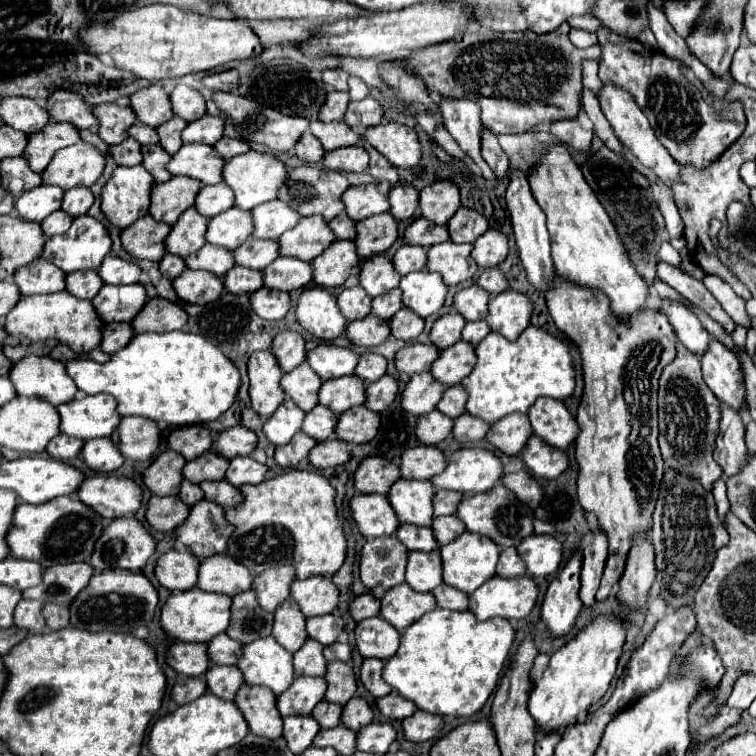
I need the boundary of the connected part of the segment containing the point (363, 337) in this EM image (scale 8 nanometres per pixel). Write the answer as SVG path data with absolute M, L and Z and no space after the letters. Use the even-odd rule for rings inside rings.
M368 315L360 321L350 321L346 335L354 347L370 349L386 341L390 335L390 323L386 319L378 319L376 315Z

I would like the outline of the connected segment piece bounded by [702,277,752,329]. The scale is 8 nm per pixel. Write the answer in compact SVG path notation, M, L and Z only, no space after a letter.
M704 277L702 283L706 285L706 289L722 303L724 311L736 321L736 325L742 325L746 329L750 329L752 321L746 313L746 307L744 307L744 299L740 299L730 287L728 283L724 283L722 279L716 279L716 277Z

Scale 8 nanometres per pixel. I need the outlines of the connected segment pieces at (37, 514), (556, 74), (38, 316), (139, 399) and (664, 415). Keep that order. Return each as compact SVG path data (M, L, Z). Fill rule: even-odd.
M64 497L52 499L52 503L44 505L18 505L14 513L14 525L8 533L8 545L14 557L32 559L44 563L44 567L52 567L58 563L74 563L86 561L92 551L94 543L100 539L104 531L102 517L80 499ZM84 515L84 517L82 517Z
M568 25L562 27L560 31L554 31L554 33L544 33L544 35L536 35L536 33L492 33L492 31L486 31L486 33L478 33L478 31L472 31L472 33L464 33L464 35L456 35L452 37L450 41L442 41L442 43L436 43L436 45L430 45L430 47L424 47L424 49L418 49L418 51L412 51L412 55L408 59L404 59L404 67L406 71L410 71L412 75L420 77L428 89L428 93L436 93L438 97L442 99L470 99L470 101L476 101L480 105L480 117L482 117L482 123L486 129L490 129L492 133L506 133L506 135L520 135L520 133L526 133L526 131L532 131L534 127L538 127L540 123L552 123L556 119L572 119L580 113L580 95L582 95L582 61L584 59L594 59L594 61L600 61L600 45L596 47L590 47L590 49L578 49L574 47L570 41L568 41Z
M60 291L60 293L50 293L50 295L22 297L20 303L6 315L4 327L10 335L22 335L30 343L58 339L62 343L68 343L72 351L86 355L100 345L104 321L96 313L96 307L92 307L92 301L78 299L70 295L68 291Z
M184 331L140 333L108 363L76 359L66 363L66 371L80 391L114 395L120 403L120 415L142 415L176 427L218 419L232 407L242 385L240 371L232 359L204 337Z
M682 343L676 345L676 357L664 367L660 377L658 421L658 443L666 465L670 469L682 471L682 475L696 475L704 487L712 489L712 483L724 475L712 457L720 425L720 399L716 399L716 395L712 395L704 383L698 355L692 355L692 351L688 351Z

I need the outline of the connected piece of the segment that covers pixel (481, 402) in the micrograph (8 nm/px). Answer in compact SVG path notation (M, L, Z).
M530 325L516 341L508 341L492 331L476 345L476 355L478 363L462 385L470 395L466 411L486 423L496 423L514 411L526 413L538 397L568 399L574 393L576 371L568 341L550 335L540 327Z

